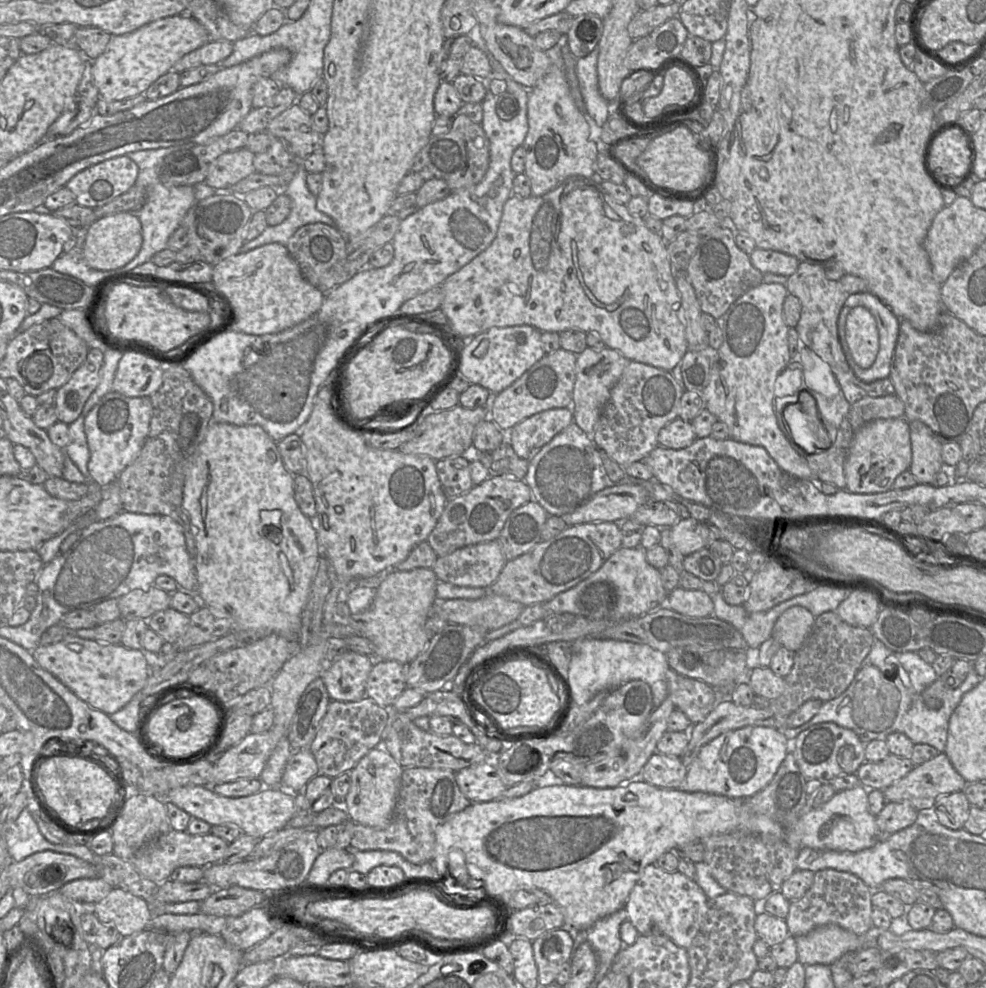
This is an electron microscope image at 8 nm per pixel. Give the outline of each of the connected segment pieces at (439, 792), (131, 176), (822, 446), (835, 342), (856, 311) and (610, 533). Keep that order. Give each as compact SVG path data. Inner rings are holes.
M406 767L402 772L390 824L377 829L355 823L350 847L361 851L394 851L412 864L424 864L434 858L436 828L471 804L457 783L456 772L450 769Z
M123 155L80 171L65 187L75 196L76 204L94 209L127 192L135 184L137 175L136 163Z
M808 389L800 392L797 402L785 406L784 420L795 442L807 453L820 453L832 445L816 399Z
M800 262L797 270L788 277L785 286L788 293L796 296L802 305L801 317L795 327L801 342L829 364L845 399L850 404L864 397L882 397L895 393L894 385L889 377L865 383L855 376L846 361L838 337L837 321L850 294L839 280L827 279L824 267L820 264Z
M863 306L852 308L846 319L845 334L854 362L861 368L869 368L879 351L879 333L874 316Z
M592 522L568 526L529 552L507 561L497 580L489 587L489 593L519 602L524 607L547 602L587 579L621 547L621 523Z

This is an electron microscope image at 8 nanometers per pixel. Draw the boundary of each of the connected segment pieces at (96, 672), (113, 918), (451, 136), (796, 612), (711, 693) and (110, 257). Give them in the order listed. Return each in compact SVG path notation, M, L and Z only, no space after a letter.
M75 635L31 651L42 668L54 675L91 707L111 715L124 707L145 685L151 669L143 650L119 644L104 644Z
M113 888L104 899L95 904L94 914L102 923L114 927L125 937L146 929L152 918L152 909L143 898L120 888Z
M456 114L450 131L431 136L428 143L416 155L411 167L424 181L443 179L451 192L470 188L484 178L490 162L490 144L481 124L475 123L463 114Z
M790 607L777 619L771 637L781 646L796 653L806 642L815 620L813 614L805 607Z
M669 669L666 673L668 697L675 709L683 712L692 724L701 723L719 701L719 692L712 686L682 676Z
M119 212L96 219L88 228L83 247L87 265L93 269L107 271L129 263L142 245L142 228L134 213Z

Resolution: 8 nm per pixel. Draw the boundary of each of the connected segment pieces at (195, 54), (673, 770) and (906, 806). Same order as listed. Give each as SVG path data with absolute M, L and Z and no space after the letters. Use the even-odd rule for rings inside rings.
M210 41L183 56L172 66L170 71L181 73L201 65L218 65L232 53L232 50L233 43L230 41Z
M656 752L643 767L640 778L653 786L677 789L685 780L688 767L680 757L671 757Z
M887 802L876 815L876 823L881 832L893 834L912 825L918 813L909 802Z

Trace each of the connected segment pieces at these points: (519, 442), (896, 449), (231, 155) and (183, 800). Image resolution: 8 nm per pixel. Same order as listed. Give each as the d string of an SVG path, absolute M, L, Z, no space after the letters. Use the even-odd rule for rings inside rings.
M571 408L545 410L524 419L510 431L506 431L506 442L511 444L520 458L530 460L572 422L574 414Z
M905 418L870 421L856 431L851 441L844 462L846 490L855 494L876 494L891 490L897 476L909 469L911 460L910 426Z
M246 148L221 154L210 164L204 182L216 189L229 189L255 172L254 155Z
M187 785L168 792L166 801L187 812L192 818L203 820L213 825L235 824L243 834L263 838L286 827L295 816L294 793L279 788L264 787L259 792L245 797L225 797L215 793L210 786Z

